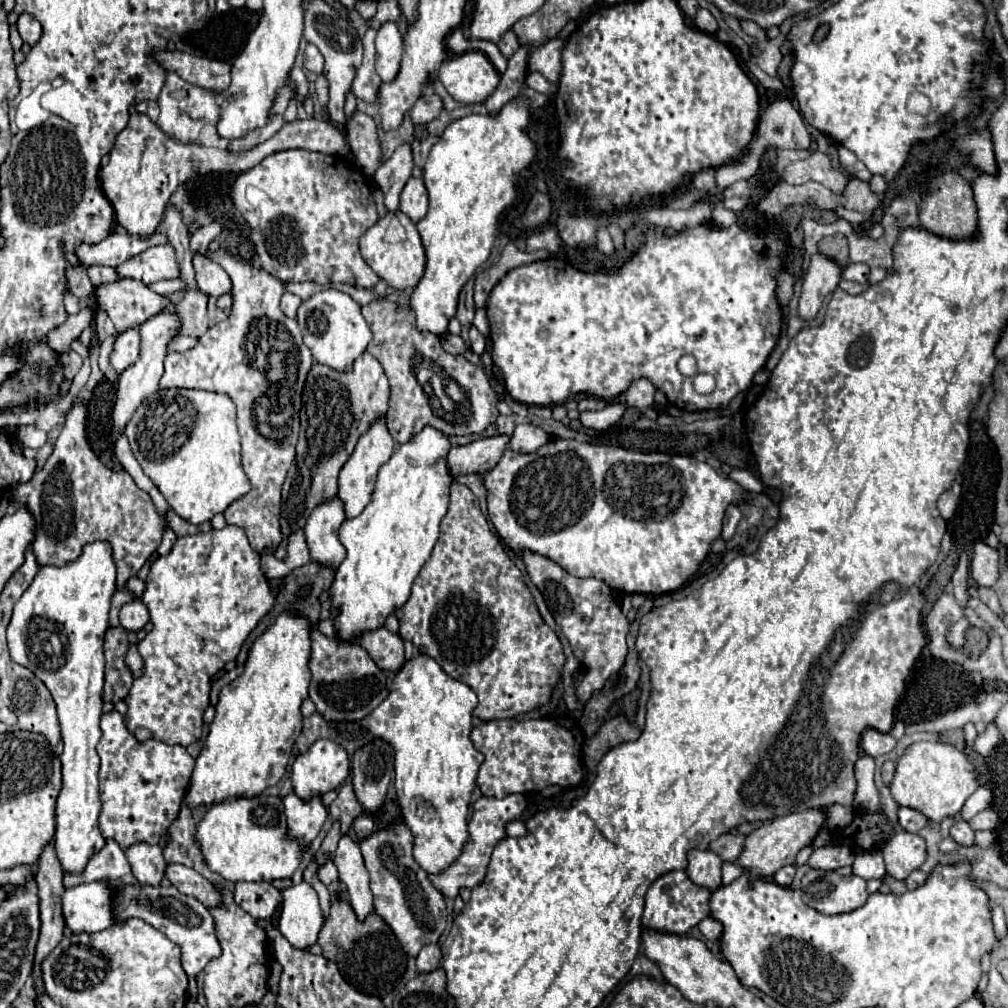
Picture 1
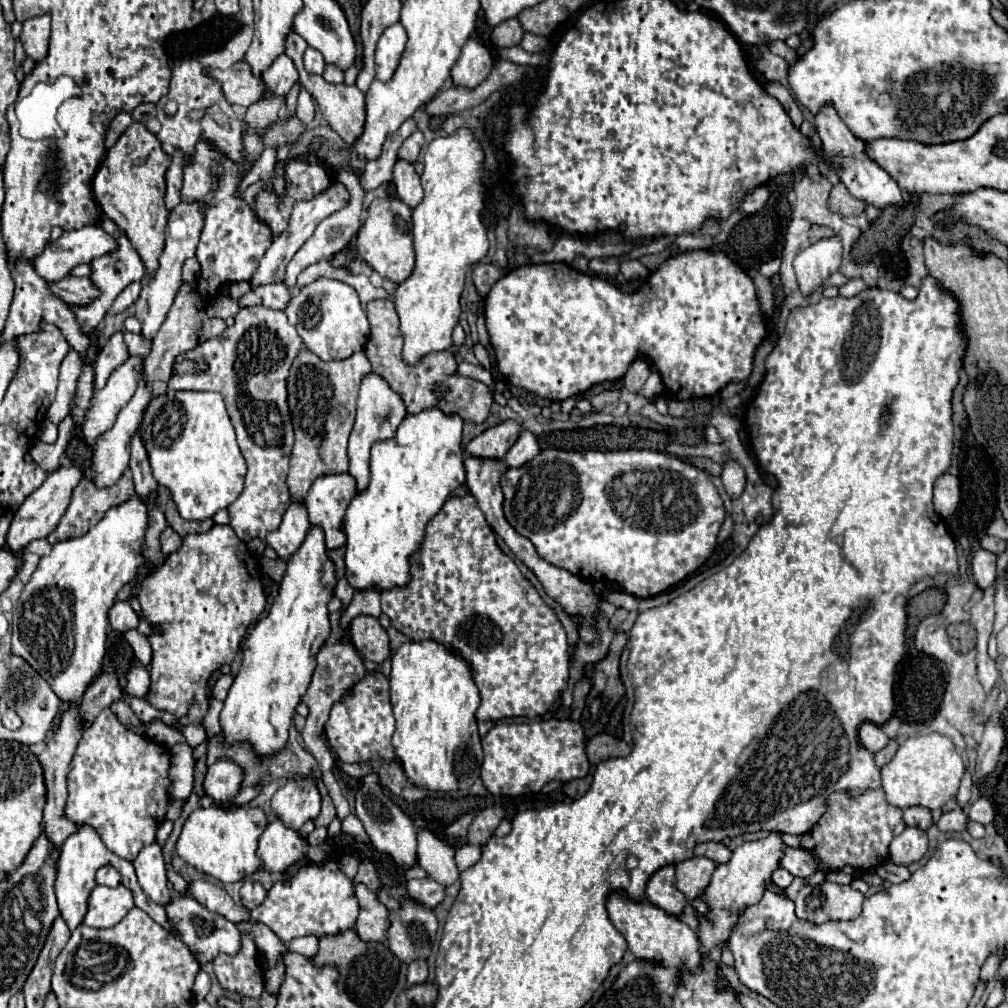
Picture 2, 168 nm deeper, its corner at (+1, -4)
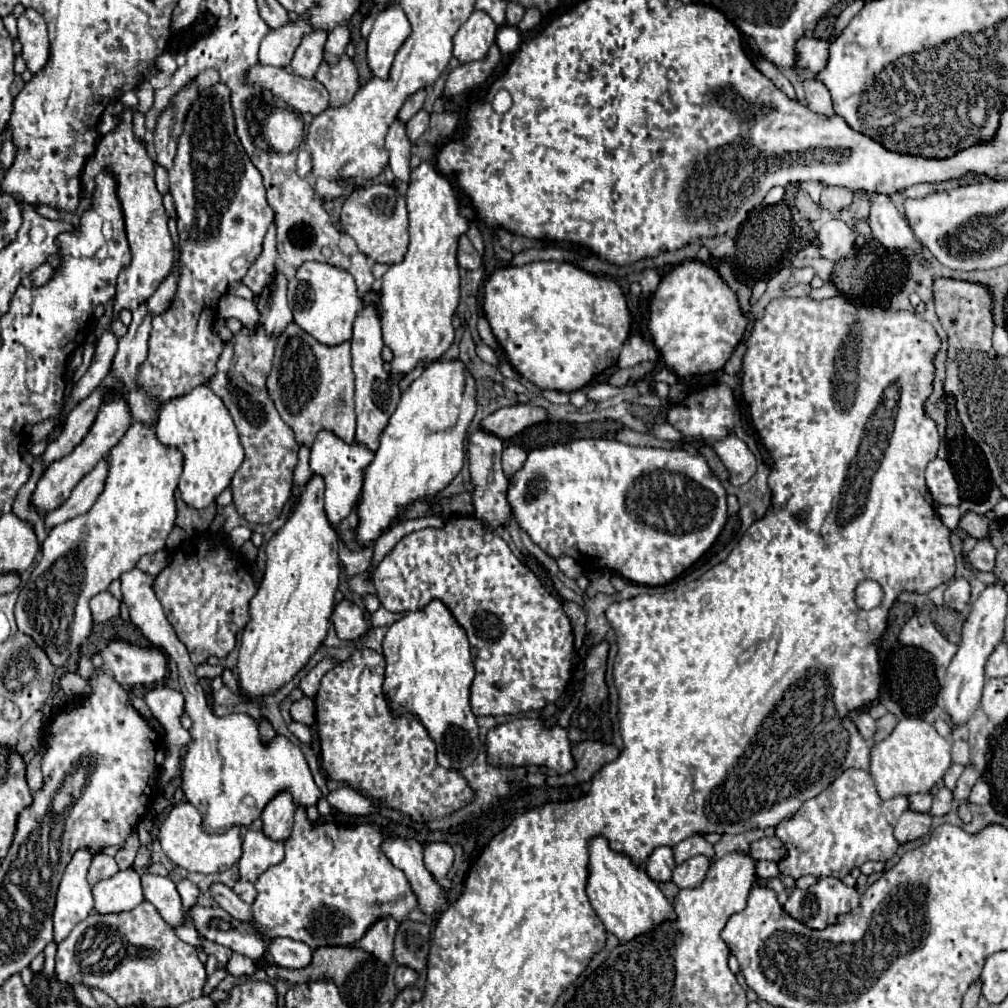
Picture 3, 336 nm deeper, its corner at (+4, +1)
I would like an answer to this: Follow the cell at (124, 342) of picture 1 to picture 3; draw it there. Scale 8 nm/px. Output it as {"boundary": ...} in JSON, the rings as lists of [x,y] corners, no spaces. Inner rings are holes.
{"boundary":[[[104,331],[98,345],[96,345],[96,353],[94,353],[90,369],[84,373],[84,377],[72,389],[72,399],[74,401],[82,401],[84,397],[88,397],[100,385],[100,381],[108,375],[114,353],[116,353],[116,347],[118,347],[116,335],[112,331]]]}

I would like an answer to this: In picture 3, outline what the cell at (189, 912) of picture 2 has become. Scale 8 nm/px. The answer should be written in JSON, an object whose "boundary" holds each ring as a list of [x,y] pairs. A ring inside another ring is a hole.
{"boundary":[[[298,807],[294,831],[284,845],[286,847],[284,861],[270,867],[256,881],[258,897],[252,903],[252,915],[258,925],[256,929],[236,921],[222,907],[192,905],[186,911],[186,917],[192,921],[192,925],[204,939],[216,941],[254,961],[264,955],[266,939],[272,939],[272,937],[290,937],[306,943],[310,949],[318,949],[324,945],[354,947],[376,919],[392,915],[396,921],[404,921],[406,915],[418,907],[418,897],[414,895],[406,875],[400,869],[396,869],[380,851],[382,839],[384,835],[370,823],[364,823],[352,829],[336,827],[334,823],[310,823],[306,819],[304,807]]]}

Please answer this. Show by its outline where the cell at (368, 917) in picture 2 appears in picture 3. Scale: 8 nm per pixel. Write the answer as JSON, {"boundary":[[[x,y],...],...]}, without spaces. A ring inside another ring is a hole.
{"boundary":[[[378,919],[378,923],[374,923],[374,927],[370,927],[370,931],[366,931],[366,935],[358,941],[358,947],[376,955],[380,961],[390,963],[396,929],[396,919]]]}

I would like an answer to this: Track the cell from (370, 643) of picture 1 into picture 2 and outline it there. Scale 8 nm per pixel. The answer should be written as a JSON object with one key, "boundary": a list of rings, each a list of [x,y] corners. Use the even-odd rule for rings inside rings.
{"boundary":[[[355,616],[349,624],[349,632],[353,646],[363,658],[381,664],[389,656],[389,638],[377,618]]]}

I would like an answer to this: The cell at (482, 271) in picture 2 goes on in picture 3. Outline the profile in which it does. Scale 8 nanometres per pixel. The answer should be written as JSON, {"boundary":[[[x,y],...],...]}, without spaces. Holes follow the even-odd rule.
{"boundary":[[[466,235],[460,237],[460,245],[458,245],[458,265],[462,269],[478,269],[482,265],[482,257],[476,253],[476,249],[472,247],[472,243],[468,241]]]}

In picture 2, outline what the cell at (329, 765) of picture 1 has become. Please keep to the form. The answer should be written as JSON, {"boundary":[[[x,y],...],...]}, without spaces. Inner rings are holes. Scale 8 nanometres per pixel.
{"boundary":[[[313,780],[287,782],[271,798],[273,814],[293,830],[299,830],[307,820],[315,820],[321,810],[321,794]]]}

